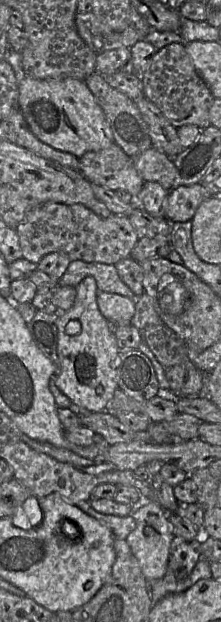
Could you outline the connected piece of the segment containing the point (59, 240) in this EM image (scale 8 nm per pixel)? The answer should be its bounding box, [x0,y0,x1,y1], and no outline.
[16,203,139,264]

